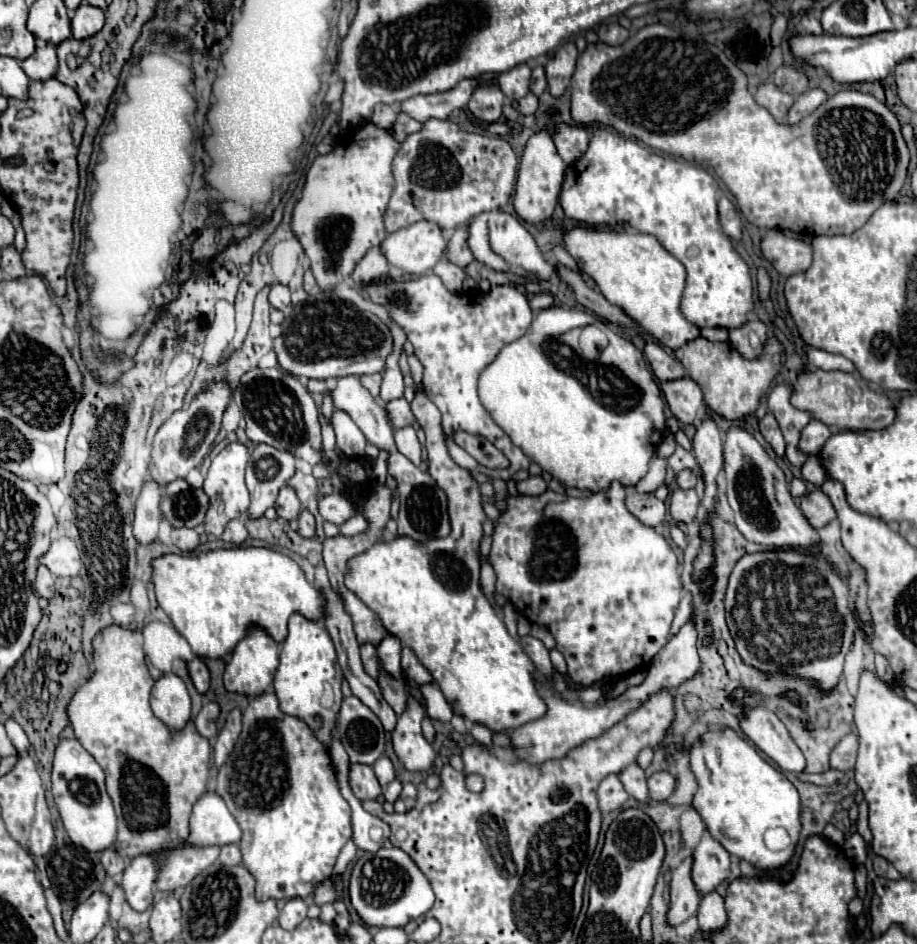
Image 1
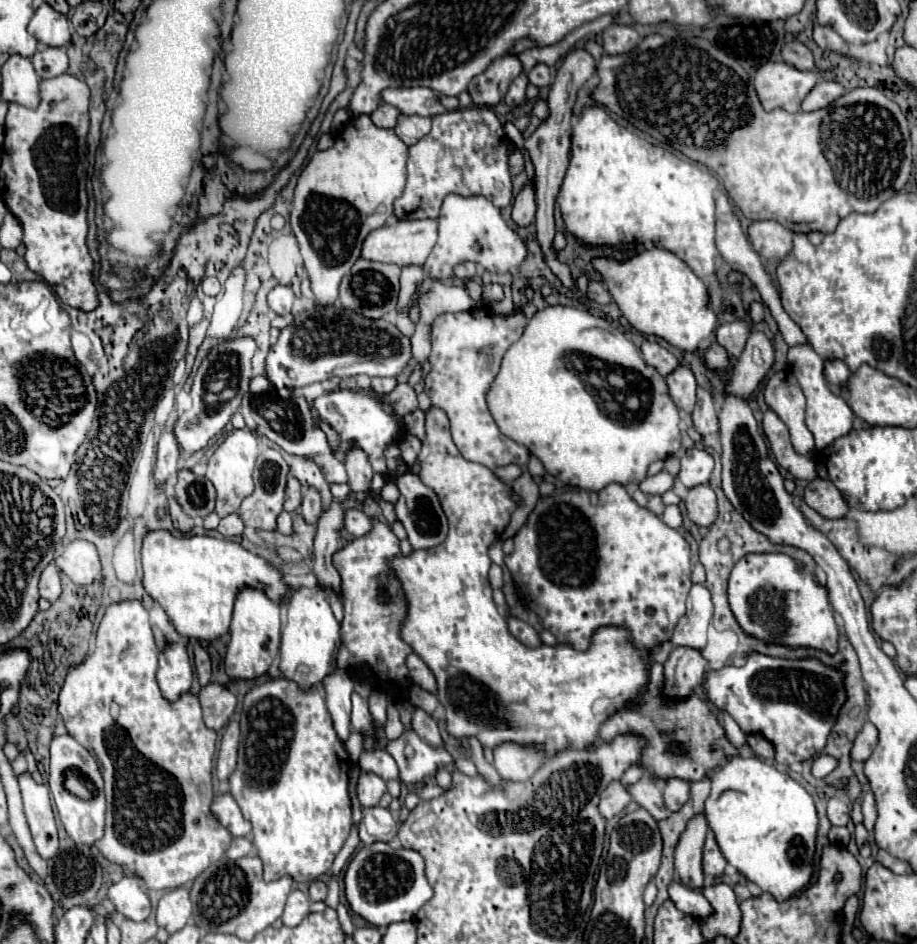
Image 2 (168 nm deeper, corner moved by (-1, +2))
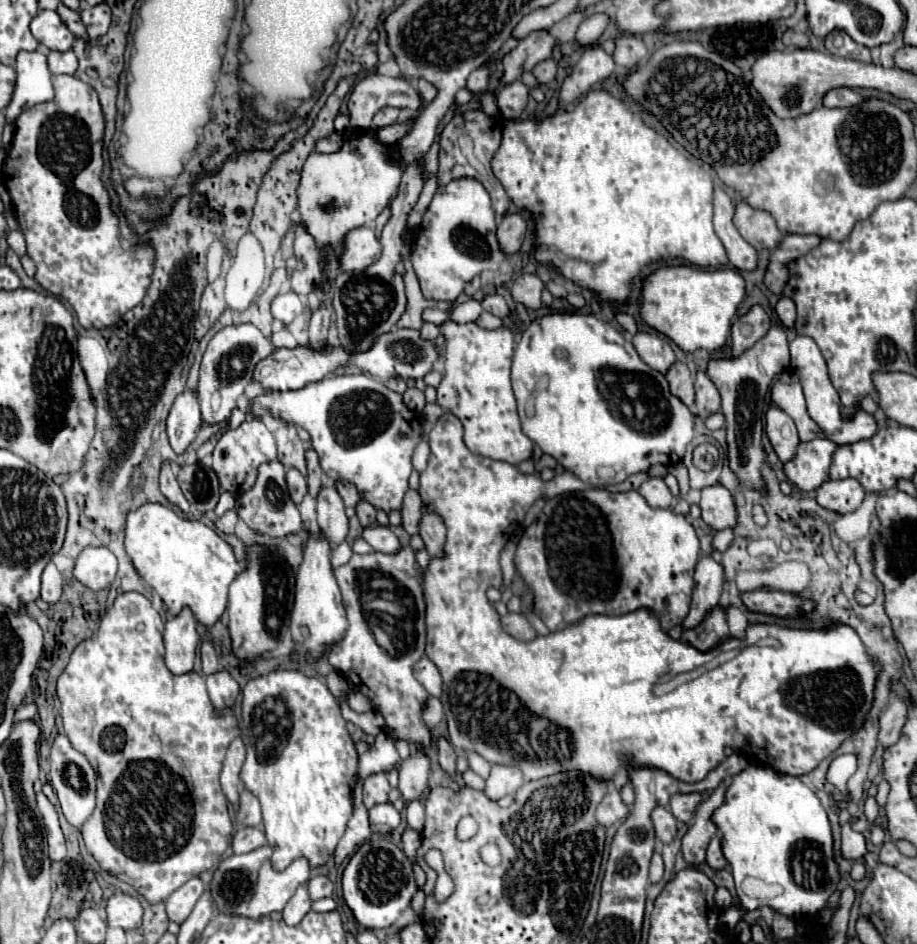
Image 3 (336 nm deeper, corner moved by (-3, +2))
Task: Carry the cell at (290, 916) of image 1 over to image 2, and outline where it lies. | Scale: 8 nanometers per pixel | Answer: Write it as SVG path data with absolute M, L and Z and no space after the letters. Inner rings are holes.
M299 889L291 891L287 905L285 905L285 911L283 911L283 917L281 917L283 925L287 925L287 927L299 925L309 915L309 905L311 905L311 901L305 893L301 893Z

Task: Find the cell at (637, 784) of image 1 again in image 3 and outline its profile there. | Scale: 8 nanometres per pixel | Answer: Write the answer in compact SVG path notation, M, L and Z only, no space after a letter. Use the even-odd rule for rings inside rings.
M655 807L653 813L651 813L651 819L653 819L653 825L655 825L657 839L663 845L669 845L677 835L677 821L671 815L671 811L665 809L665 807Z

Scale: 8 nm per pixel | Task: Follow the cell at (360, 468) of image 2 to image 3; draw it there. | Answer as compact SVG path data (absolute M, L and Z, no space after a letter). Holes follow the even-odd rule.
M363 499L359 505L357 505L357 517L361 521L363 527L377 527L377 513L373 509L373 505L367 505L367 501Z

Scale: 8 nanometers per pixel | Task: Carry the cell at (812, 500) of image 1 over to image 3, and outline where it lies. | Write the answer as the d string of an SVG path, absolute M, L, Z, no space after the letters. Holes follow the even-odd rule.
M843 479L843 481L827 481L815 491L817 503L825 509L831 509L835 513L849 513L855 511L863 497L865 489L857 479Z

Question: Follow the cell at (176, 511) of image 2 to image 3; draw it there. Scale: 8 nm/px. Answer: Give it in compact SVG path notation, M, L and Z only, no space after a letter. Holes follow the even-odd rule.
M165 461L161 465L161 493L171 501L175 503L177 507L181 507L185 513L189 511L189 503L187 499L183 497L183 491L175 479L175 469L173 469L173 463L171 461Z

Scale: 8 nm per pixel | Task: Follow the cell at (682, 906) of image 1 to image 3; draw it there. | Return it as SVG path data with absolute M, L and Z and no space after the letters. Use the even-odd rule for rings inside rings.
M719 785L697 809L695 823L683 837L683 857L691 865L699 865L705 861L705 851L713 835L717 833L715 823L711 821L711 815L715 809L719 809L725 803L725 785Z

